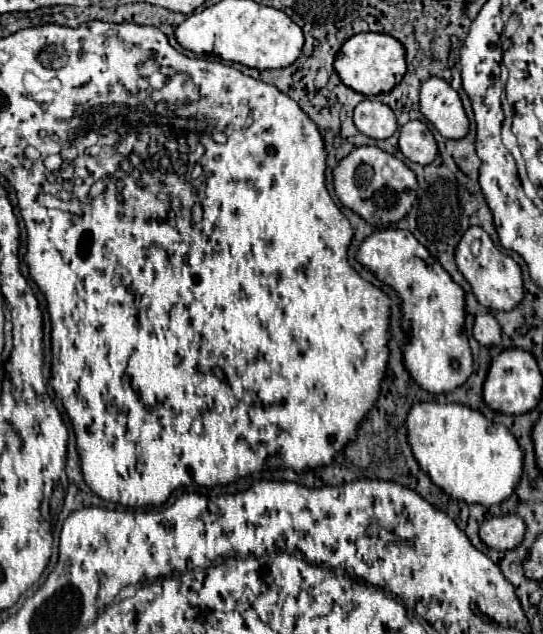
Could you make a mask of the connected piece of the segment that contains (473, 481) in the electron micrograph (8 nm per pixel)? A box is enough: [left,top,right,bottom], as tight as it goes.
[407,402,523,506]

